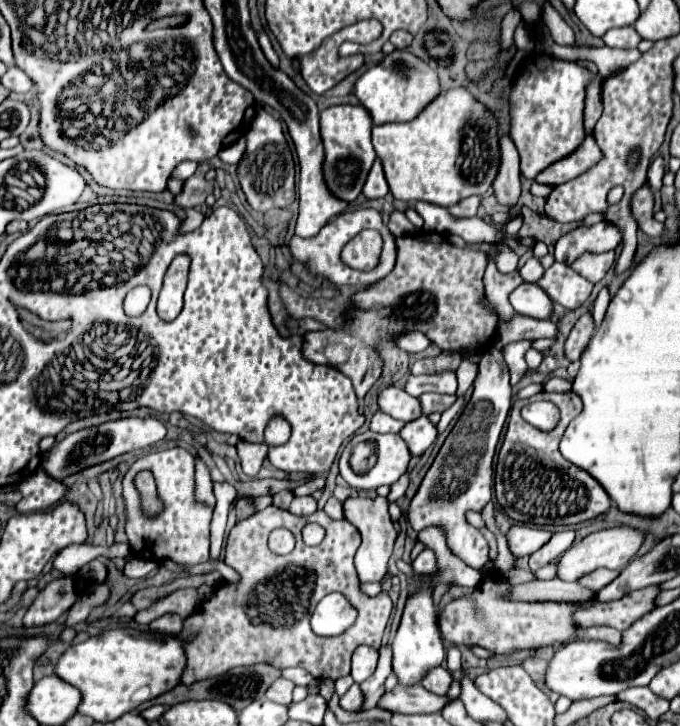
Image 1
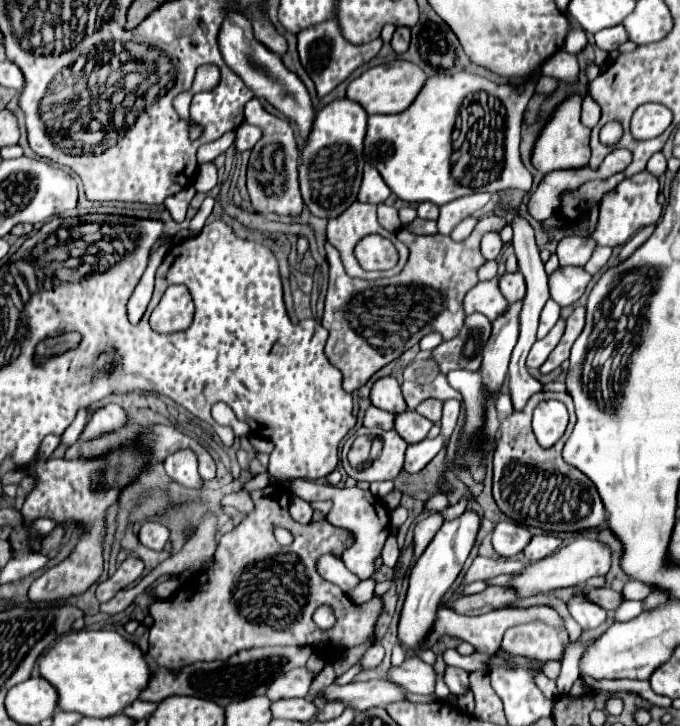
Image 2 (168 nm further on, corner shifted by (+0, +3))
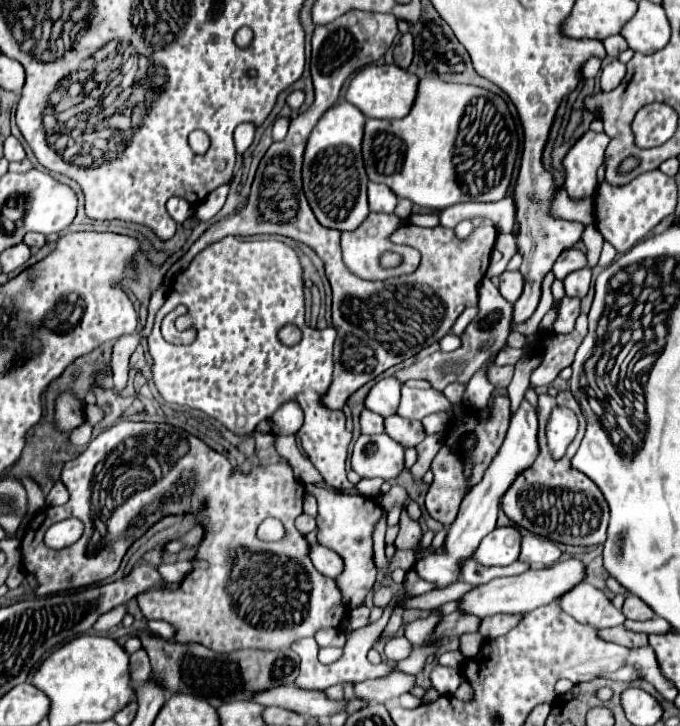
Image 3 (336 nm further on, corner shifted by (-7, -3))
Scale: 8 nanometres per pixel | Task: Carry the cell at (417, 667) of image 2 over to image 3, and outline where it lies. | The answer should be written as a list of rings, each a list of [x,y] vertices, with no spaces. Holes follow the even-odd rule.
[[[393,672],[387,678],[375,678],[367,682],[355,684],[355,698],[363,698],[363,702],[381,702],[397,700],[403,692],[409,692],[415,684],[415,676]]]

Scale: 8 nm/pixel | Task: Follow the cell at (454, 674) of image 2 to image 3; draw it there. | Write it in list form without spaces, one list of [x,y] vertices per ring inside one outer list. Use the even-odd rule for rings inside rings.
[[[437,664],[433,670],[431,670],[431,684],[433,688],[439,692],[439,694],[453,694],[457,690],[457,686],[461,682],[465,682],[463,674],[459,672],[459,668],[447,668],[447,666],[441,666]]]

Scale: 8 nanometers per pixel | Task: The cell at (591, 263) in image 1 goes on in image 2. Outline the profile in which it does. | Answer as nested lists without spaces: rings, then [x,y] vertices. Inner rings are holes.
[[[596,248],[594,254],[592,254],[592,258],[586,262],[584,270],[590,272],[590,274],[598,274],[606,266],[610,254],[612,254],[612,248]]]

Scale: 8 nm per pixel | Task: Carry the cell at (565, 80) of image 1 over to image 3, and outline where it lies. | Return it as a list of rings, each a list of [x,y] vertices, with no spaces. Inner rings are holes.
[[[587,132],[577,144],[569,150],[563,160],[567,170],[565,190],[571,198],[591,198],[597,188],[597,168],[605,158],[605,148],[609,144],[607,134]]]

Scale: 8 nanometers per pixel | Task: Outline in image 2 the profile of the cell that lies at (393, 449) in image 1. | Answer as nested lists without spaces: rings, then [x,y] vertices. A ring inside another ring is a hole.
[[[394,430],[390,432],[382,432],[380,434],[382,442],[384,442],[384,450],[380,454],[380,458],[366,470],[354,470],[346,460],[344,460],[344,470],[350,478],[354,480],[366,480],[366,482],[374,482],[374,480],[394,480],[402,466],[404,466],[404,452],[406,452],[406,442],[396,436]]]

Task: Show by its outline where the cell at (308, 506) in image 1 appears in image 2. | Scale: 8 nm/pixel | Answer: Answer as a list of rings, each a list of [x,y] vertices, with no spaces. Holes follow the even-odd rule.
[[[298,496],[292,498],[292,504],[290,504],[290,516],[300,522],[300,524],[308,524],[312,520],[312,506],[306,502],[306,500],[300,500]]]

